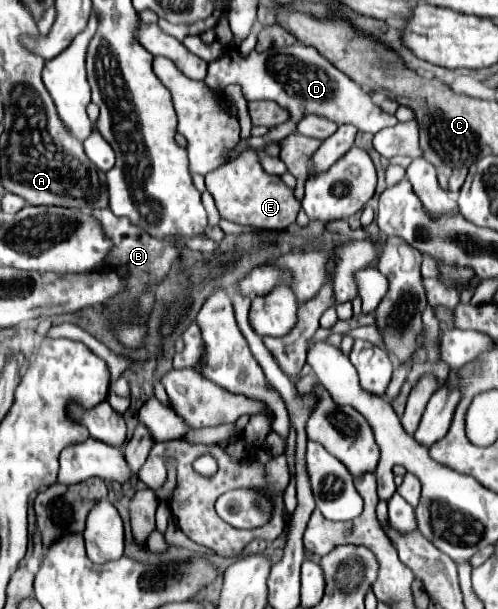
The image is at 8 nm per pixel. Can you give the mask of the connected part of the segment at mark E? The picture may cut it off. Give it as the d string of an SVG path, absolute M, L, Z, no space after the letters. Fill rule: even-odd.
M243 151L237 159L217 167L205 177L205 185L215 199L219 215L239 225L251 225L259 229L287 229L291 223L295 223L295 217L301 209L293 189L289 189L281 179L273 179L269 173L265 173L257 151Z

